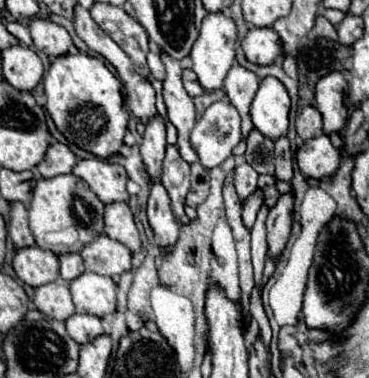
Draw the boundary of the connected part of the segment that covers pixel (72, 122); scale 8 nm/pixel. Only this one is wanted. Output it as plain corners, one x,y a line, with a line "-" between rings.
87,54
59,56
51,62
43,84
47,96
45,108
57,130
69,142
99,158
109,158
119,152
129,124
129,112
123,106
121,82
109,72
103,60

